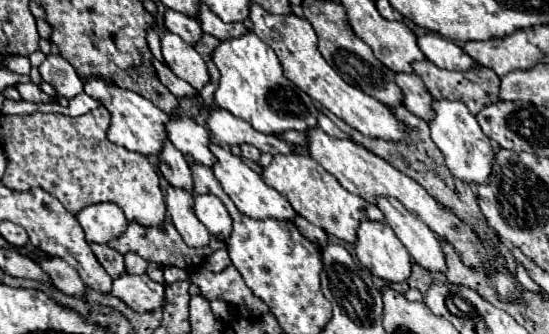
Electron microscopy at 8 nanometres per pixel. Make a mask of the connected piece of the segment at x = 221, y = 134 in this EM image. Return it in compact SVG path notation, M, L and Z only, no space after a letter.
M212 104L208 112L206 130L208 130L210 142L216 146L250 144L250 146L256 146L260 152L270 152L270 154L290 154L290 152L308 154L304 146L292 146L284 140L278 140L276 136L256 132L248 122L234 118L230 112L220 110L216 104Z

